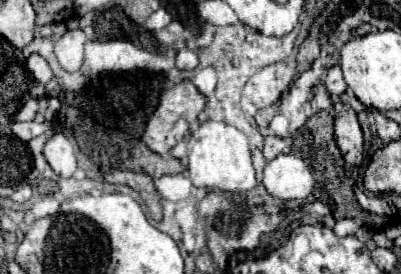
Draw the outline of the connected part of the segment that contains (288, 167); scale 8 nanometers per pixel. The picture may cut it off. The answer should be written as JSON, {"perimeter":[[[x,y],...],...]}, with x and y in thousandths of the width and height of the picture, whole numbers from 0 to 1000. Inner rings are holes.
{"perimeter":[[[693,566],[658,609],[653,668],[663,697],[703,734],[763,726],[783,682],[773,609],[738,566]]]}

